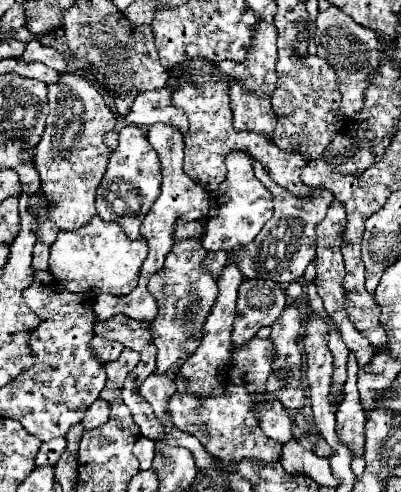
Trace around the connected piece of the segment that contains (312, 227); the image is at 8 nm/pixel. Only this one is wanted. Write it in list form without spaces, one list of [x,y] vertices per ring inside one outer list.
[[[254,160],[252,166],[256,178],[274,196],[274,216],[264,224],[256,240],[244,246],[240,254],[236,254],[236,258],[240,258],[240,270],[244,278],[264,278],[264,280],[274,280],[278,284],[294,282],[304,274],[306,266],[316,254],[316,224],[324,220],[326,210],[334,200],[334,194],[326,188],[312,188],[312,198],[296,198],[294,194],[278,186],[260,162]]]

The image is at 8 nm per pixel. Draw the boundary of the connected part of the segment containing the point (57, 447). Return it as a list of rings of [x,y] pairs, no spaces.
[[[54,438],[50,442],[44,442],[40,446],[40,452],[36,454],[36,466],[44,466],[44,464],[54,466],[60,454],[64,452],[64,448],[66,448],[66,438]]]

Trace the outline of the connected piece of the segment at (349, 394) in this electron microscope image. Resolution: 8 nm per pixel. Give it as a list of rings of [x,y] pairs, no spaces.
[[[350,352],[350,356],[348,356],[348,380],[344,384],[344,400],[338,404],[335,416],[337,422],[343,422],[340,440],[352,450],[352,454],[362,456],[366,439],[366,414],[360,406],[360,396],[358,396],[358,388],[356,388],[356,374],[358,374],[358,362],[356,362],[354,352]]]

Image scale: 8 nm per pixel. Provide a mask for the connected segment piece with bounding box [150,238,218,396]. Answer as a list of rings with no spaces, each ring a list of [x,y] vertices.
[[[186,238],[180,240],[172,246],[172,250],[166,256],[164,268],[154,274],[150,282],[150,292],[154,294],[160,310],[156,320],[150,324],[152,332],[152,342],[158,348],[158,358],[156,358],[156,370],[154,374],[166,374],[168,370],[176,370],[174,374],[174,384],[176,384],[176,394],[188,392],[188,378],[180,376],[180,366],[192,356],[192,352],[200,346],[204,334],[204,322],[216,302],[218,296],[218,286],[210,270],[204,266],[204,260],[208,256],[208,250],[202,246],[200,238]]]

